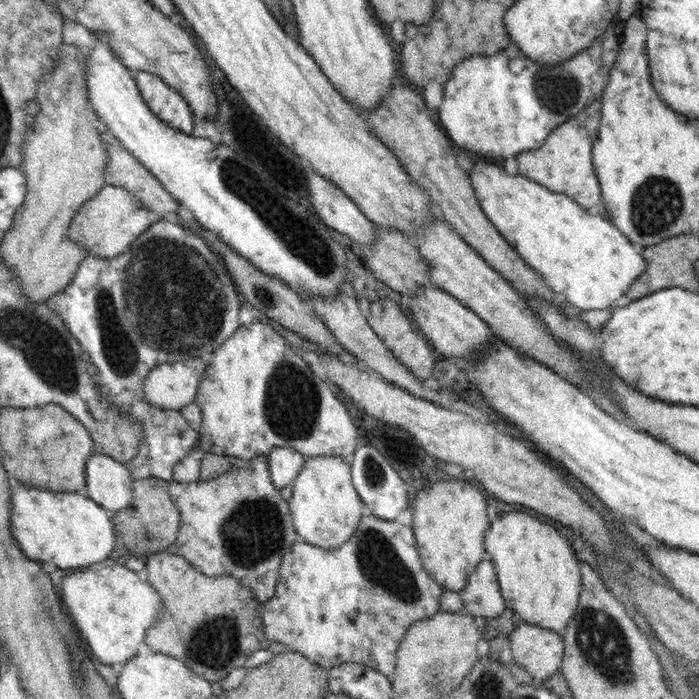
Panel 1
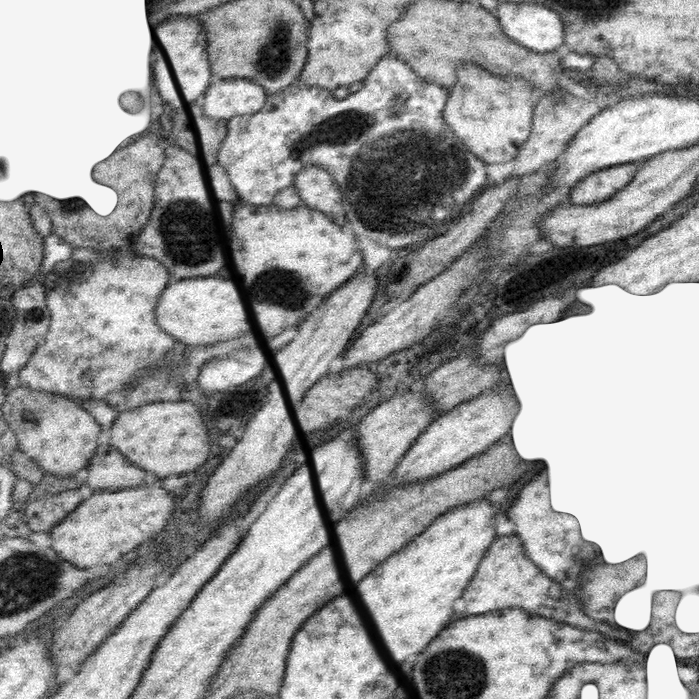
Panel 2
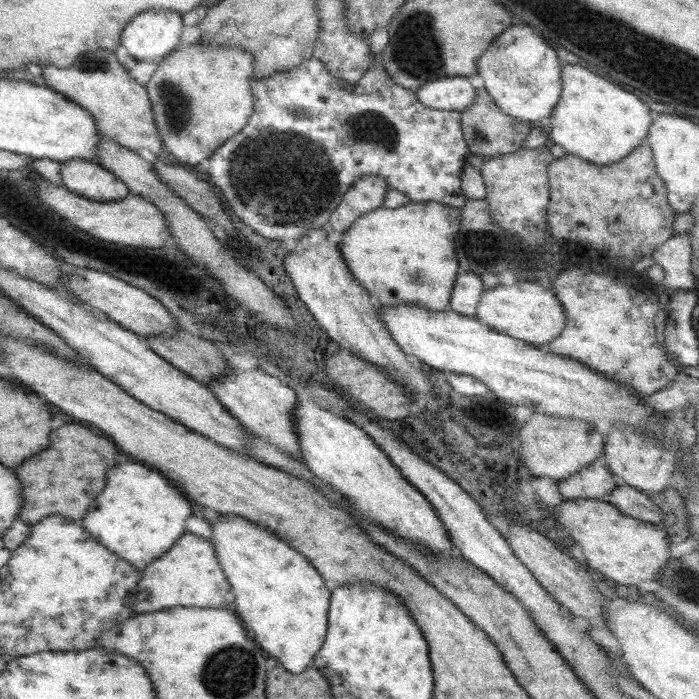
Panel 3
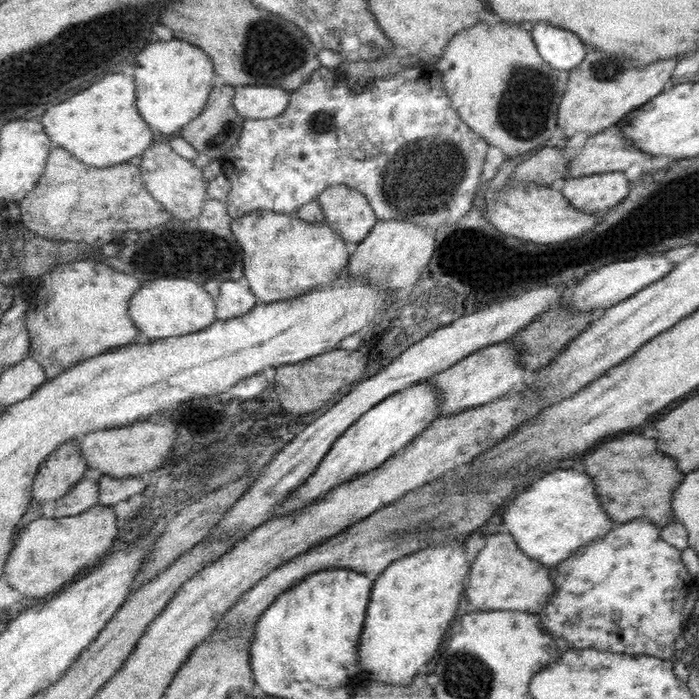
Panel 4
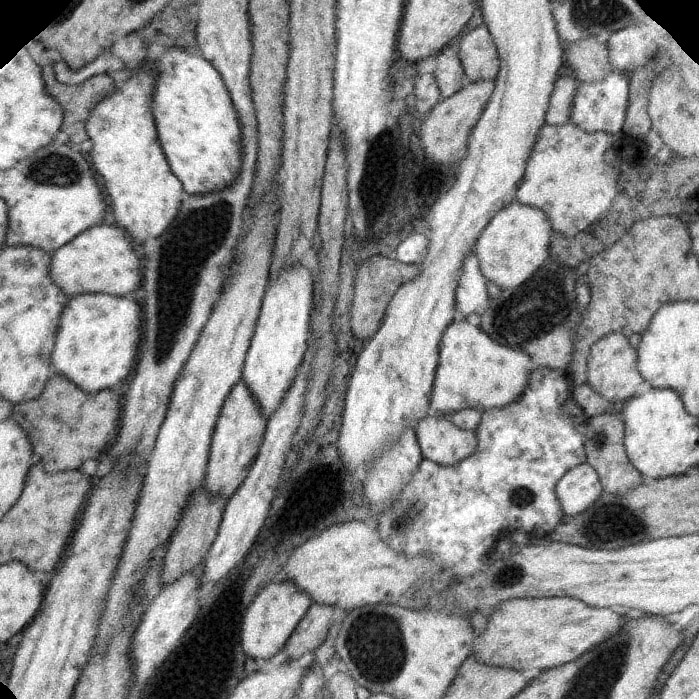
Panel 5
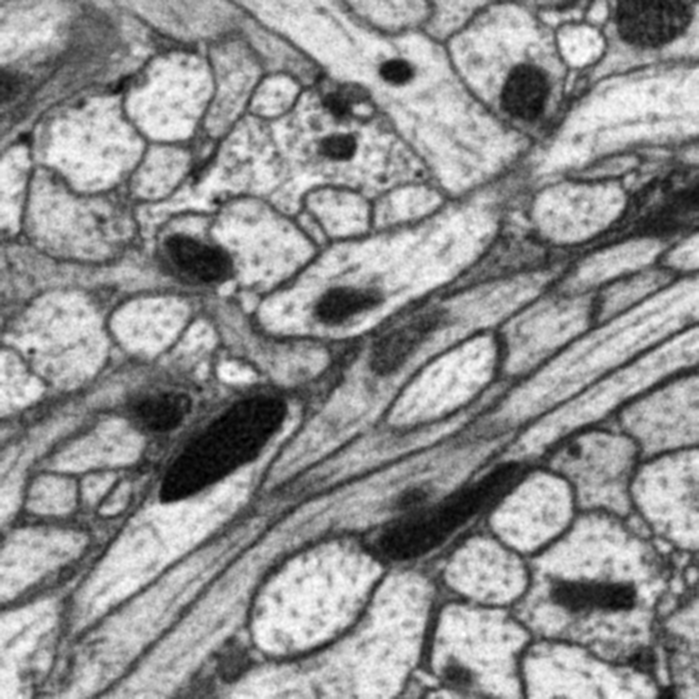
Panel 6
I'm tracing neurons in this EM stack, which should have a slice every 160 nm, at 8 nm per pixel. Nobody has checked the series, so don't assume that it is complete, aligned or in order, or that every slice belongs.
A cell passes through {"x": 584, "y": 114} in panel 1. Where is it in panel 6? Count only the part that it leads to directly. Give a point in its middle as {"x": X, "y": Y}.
{"x": 482, "y": 569}

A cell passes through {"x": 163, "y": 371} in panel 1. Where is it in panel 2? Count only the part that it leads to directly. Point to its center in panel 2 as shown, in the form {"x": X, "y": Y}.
{"x": 319, "y": 191}

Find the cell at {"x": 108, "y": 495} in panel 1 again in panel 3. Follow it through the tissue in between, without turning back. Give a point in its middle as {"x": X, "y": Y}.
{"x": 455, "y": 94}

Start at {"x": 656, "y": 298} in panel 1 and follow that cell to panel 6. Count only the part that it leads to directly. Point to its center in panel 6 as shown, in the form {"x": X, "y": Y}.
{"x": 320, "y": 594}

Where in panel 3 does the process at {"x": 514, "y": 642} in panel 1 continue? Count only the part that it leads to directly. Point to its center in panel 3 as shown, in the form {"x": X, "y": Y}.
{"x": 629, "y": 501}

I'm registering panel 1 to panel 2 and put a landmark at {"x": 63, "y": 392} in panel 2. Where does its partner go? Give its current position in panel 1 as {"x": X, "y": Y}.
{"x": 415, "y": 640}

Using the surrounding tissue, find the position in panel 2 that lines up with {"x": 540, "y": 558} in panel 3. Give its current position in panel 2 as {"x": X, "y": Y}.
{"x": 167, "y": 554}

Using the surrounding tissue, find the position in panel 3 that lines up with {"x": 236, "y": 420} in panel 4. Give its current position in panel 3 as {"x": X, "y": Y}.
{"x": 470, "y": 420}

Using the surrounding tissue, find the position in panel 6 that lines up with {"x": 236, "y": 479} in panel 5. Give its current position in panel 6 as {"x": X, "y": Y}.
{"x": 533, "y": 327}

